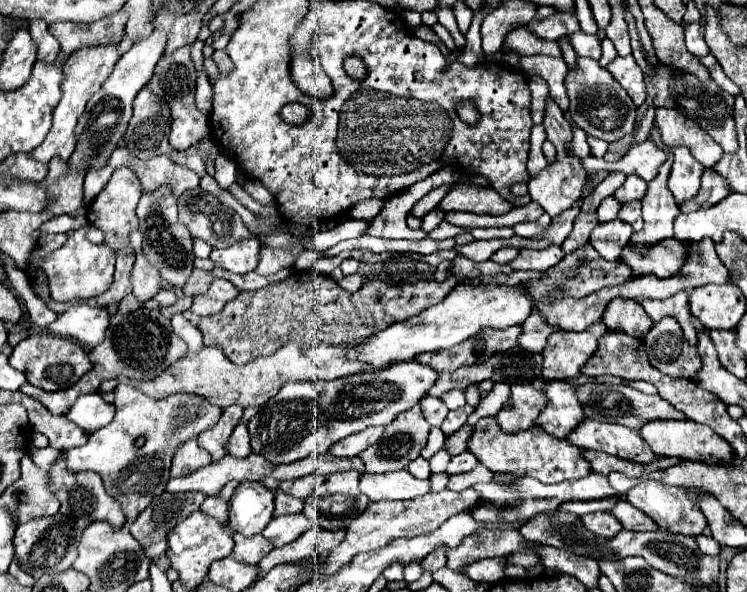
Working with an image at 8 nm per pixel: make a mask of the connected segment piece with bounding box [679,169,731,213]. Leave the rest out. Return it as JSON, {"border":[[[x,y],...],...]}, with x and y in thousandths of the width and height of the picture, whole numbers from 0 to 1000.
{"border":[[[944,285],[938,296],[938,316],[936,326],[928,333],[928,340],[917,340],[917,346],[909,346],[914,360],[925,360],[933,353],[946,353],[949,346],[957,346],[960,340],[971,336],[979,326],[976,309],[971,299],[957,292],[957,285]]]}

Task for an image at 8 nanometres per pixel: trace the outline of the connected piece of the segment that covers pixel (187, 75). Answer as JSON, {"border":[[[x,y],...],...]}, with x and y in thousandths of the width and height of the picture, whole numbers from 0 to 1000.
{"border":[[[248,76],[237,86],[232,86],[229,93],[216,96],[216,103],[210,106],[207,123],[199,137],[202,150],[229,181],[232,221],[226,228],[226,242],[237,255],[253,252],[256,245],[261,245],[269,231],[274,231],[280,225],[280,198],[272,194],[261,181],[261,137],[264,137],[264,117],[261,117],[258,100],[256,100],[256,76]]]}

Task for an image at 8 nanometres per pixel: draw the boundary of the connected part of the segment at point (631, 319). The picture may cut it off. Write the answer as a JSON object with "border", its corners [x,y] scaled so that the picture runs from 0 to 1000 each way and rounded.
{"border":[[[821,505],[815,508],[810,532],[807,532],[807,546],[818,556],[818,559],[829,559],[829,563],[839,563],[845,569],[863,569],[863,563],[869,563],[874,542],[871,535],[863,529],[863,522],[858,522],[858,515],[847,505]]]}

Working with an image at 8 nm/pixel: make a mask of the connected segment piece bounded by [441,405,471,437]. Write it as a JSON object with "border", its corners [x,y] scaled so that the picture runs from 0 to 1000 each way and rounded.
{"border":[[[620,684],[609,694],[601,694],[601,701],[598,701],[598,708],[593,711],[593,721],[590,721],[596,738],[604,738],[625,711],[628,701],[631,701],[631,684]]]}

